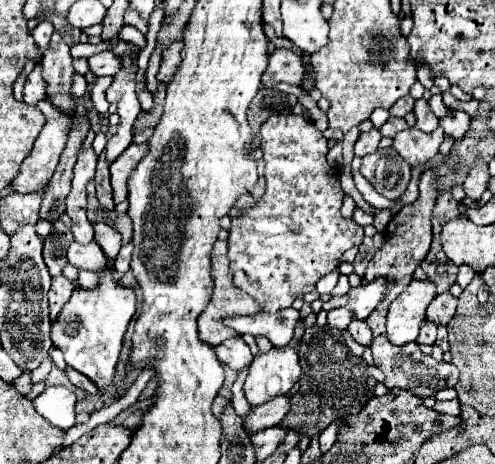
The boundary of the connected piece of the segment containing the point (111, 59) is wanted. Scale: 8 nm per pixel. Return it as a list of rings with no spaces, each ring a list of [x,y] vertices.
[[[103,51],[99,55],[93,55],[87,59],[89,71],[95,73],[97,77],[101,75],[115,75],[119,71],[119,59],[111,51]]]

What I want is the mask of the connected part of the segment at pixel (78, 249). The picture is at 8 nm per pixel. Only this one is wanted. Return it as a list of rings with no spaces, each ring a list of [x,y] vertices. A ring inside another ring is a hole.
[[[73,241],[67,247],[67,259],[77,269],[89,269],[89,271],[99,271],[99,269],[103,269],[107,265],[107,257],[105,257],[103,249],[95,241],[91,241],[87,245],[81,245],[81,243]]]

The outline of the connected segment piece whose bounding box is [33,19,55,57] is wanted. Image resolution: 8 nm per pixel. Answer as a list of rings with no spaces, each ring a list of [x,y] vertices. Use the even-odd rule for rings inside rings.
[[[47,19],[41,21],[41,23],[35,27],[35,31],[33,31],[35,45],[37,45],[41,57],[43,57],[43,53],[47,51],[47,45],[49,45],[49,41],[51,41],[51,33],[53,33],[53,31],[55,31],[55,29],[53,29],[51,21],[47,21]]]

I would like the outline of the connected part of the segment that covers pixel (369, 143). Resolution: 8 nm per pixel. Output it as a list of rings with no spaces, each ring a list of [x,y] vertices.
[[[373,127],[367,133],[361,133],[357,143],[355,143],[355,155],[363,157],[363,155],[369,155],[369,153],[375,153],[379,141],[381,141],[381,133],[379,133],[377,127]]]

